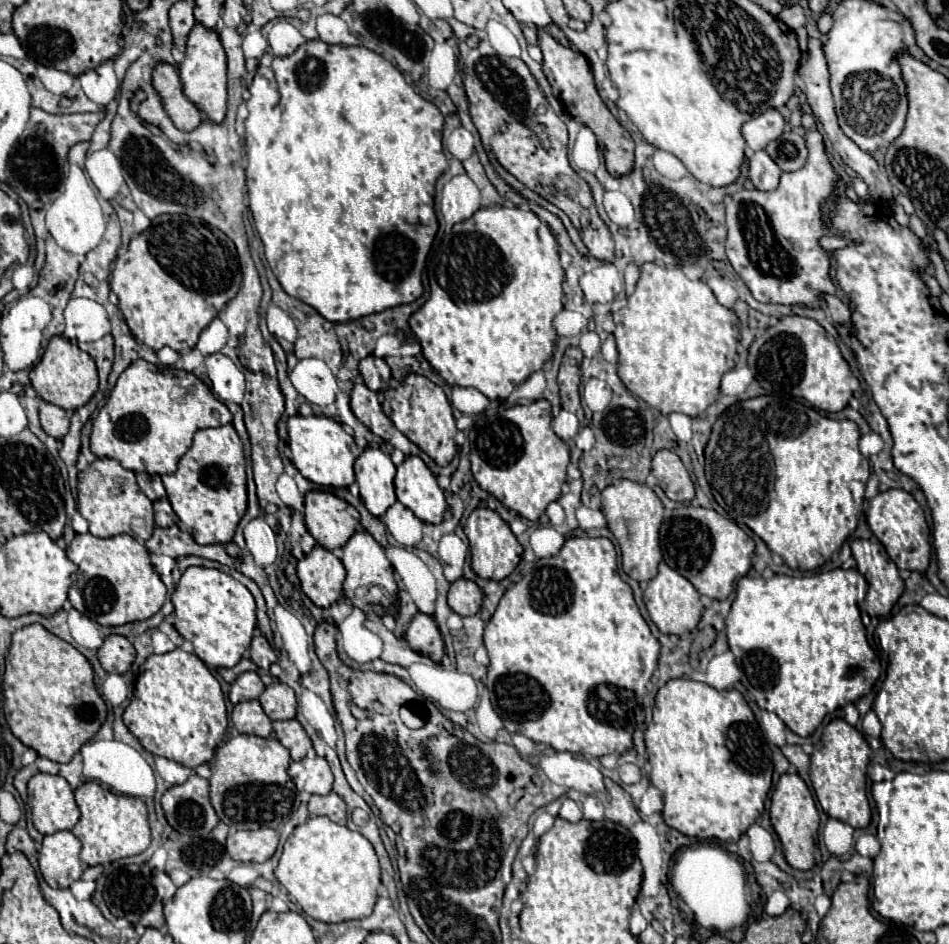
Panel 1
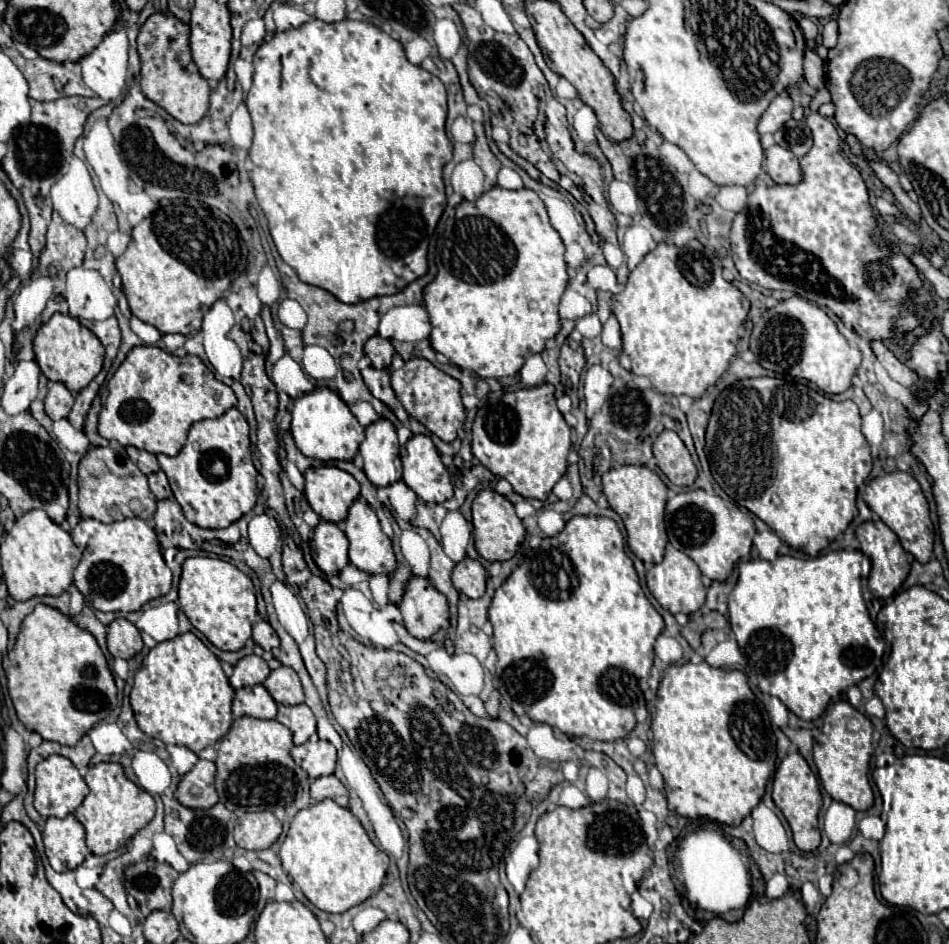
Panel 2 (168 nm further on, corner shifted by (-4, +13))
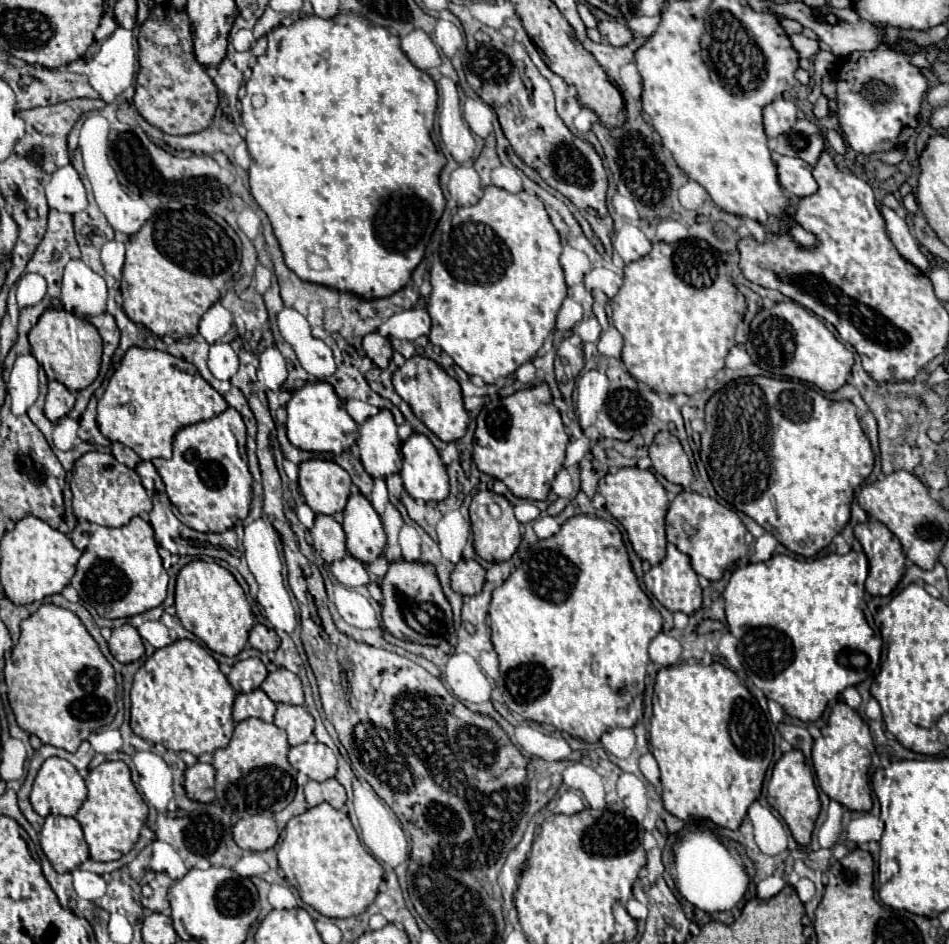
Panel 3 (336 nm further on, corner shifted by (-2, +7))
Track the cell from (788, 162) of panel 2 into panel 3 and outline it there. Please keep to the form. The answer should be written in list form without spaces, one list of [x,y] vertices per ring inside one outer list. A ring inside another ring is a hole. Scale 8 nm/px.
[[[781,156],[777,162],[777,174],[779,174],[779,184],[795,194],[795,196],[809,196],[817,190],[817,182],[811,176],[811,166],[803,162],[801,158],[791,158],[791,156]]]

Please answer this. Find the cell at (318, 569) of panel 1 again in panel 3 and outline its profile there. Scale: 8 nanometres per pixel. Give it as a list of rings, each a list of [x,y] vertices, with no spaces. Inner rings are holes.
[[[319,514],[315,518],[315,526],[311,528],[313,548],[327,562],[333,564],[345,558],[345,534],[341,524],[333,516]]]

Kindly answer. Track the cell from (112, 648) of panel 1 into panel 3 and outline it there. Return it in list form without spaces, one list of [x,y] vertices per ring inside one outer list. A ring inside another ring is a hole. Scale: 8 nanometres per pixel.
[[[123,624],[123,626],[113,628],[111,640],[109,640],[109,650],[111,650],[113,658],[123,664],[135,662],[145,654],[141,636],[131,624]]]

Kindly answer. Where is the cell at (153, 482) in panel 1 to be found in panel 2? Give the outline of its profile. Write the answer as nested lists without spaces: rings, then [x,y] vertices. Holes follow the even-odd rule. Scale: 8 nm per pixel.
[[[127,446],[125,450],[127,450],[129,458],[139,466],[139,470],[143,474],[151,474],[151,472],[157,472],[159,470],[159,464],[157,464],[155,454],[145,452],[145,450],[139,450],[139,448],[133,448],[133,446]]]

